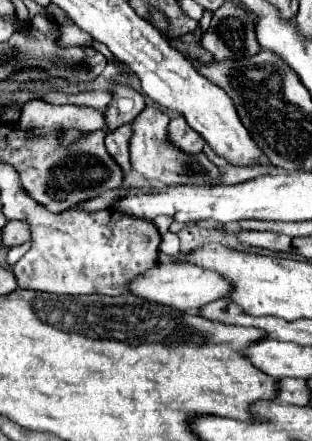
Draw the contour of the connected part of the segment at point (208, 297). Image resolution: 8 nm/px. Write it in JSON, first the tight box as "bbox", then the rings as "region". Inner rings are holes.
{"bbox":[129,262,231,310],"region":[[[177,262],[177,264],[157,264],[153,270],[147,270],[145,274],[137,276],[137,280],[131,282],[129,290],[135,296],[141,296],[145,300],[159,302],[177,310],[199,310],[199,306],[227,298],[231,294],[231,284],[227,278],[223,278],[217,272],[205,270],[197,264]]]}

